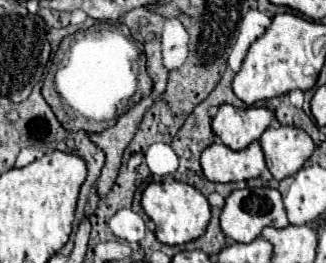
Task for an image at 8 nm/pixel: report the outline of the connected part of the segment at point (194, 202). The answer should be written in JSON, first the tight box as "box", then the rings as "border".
{"box":[141,181,211,245],"border":[[[181,181],[149,183],[143,191],[141,207],[157,225],[155,235],[165,245],[181,245],[181,243],[201,237],[211,219],[211,207],[209,207],[207,197],[201,195],[201,191],[197,191],[193,185],[181,183]]]}

